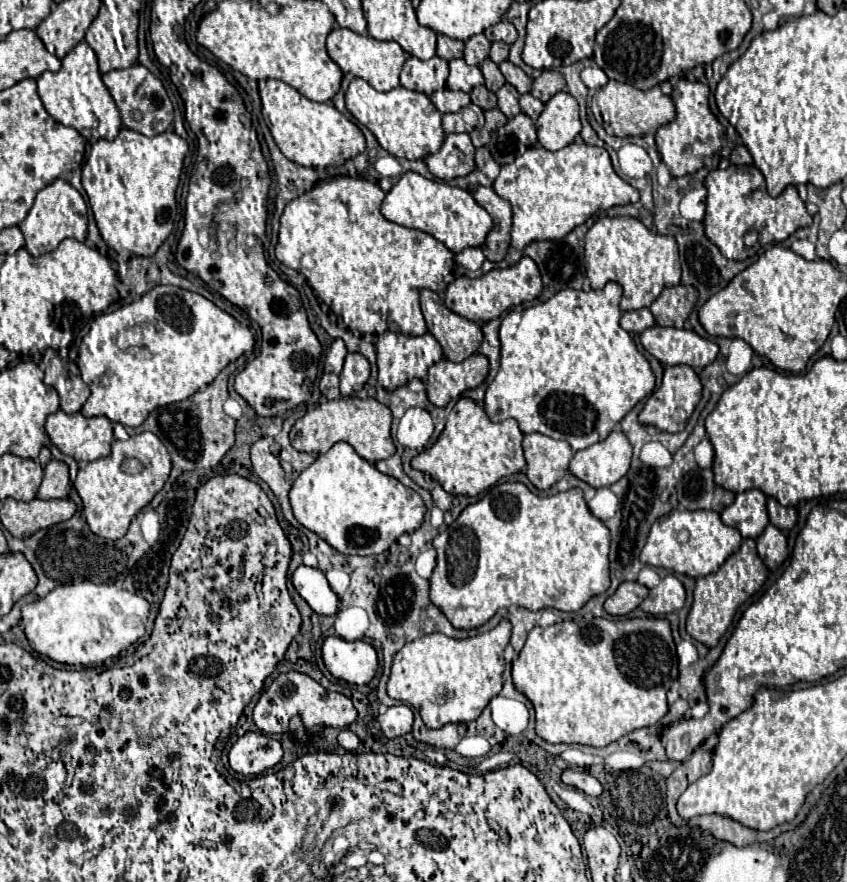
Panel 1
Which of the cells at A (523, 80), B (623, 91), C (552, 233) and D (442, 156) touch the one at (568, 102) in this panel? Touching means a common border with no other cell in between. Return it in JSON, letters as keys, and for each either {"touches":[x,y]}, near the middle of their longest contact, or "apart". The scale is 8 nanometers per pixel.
{"A":"apart","B":"apart","C":{"touches":[554,150]},"D":"apart"}

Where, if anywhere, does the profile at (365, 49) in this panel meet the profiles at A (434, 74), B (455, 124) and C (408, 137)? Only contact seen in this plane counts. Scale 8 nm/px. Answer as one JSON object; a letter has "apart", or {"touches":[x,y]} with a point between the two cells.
{"A":{"touches":[401,69]},"B":"apart","C":{"touches":[375,88]}}

